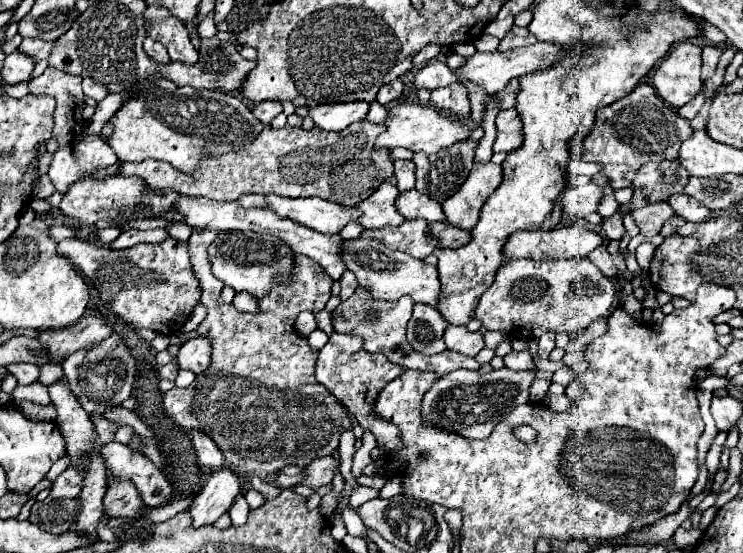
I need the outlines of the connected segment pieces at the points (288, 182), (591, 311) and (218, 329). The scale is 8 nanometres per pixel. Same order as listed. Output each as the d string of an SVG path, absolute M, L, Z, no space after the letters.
M366 120L350 124L346 130L340 132L326 132L320 128L304 130L304 128L292 128L284 126L280 130L266 130L262 136L258 136L248 148L242 152L230 152L226 156L212 156L208 162L202 162L202 168L194 176L186 176L184 172L178 172L167 162L157 160L143 160L142 162L121 162L118 174L123 176L139 176L146 180L150 186L156 188L174 188L180 194L188 196L206 196L218 202L230 202L236 200L242 194L280 194L290 198L306 198L306 196L320 196L322 200L330 200L336 204L355 207L358 202L366 200L386 178L394 174L392 162L388 158L390 152L386 150L374 150L374 140L382 132L380 124L370 124Z
M572 258L572 260L552 260L552 262L534 262L534 260L512 260L498 268L494 284L482 294L474 318L482 322L486 330L500 330L514 338L538 338L546 330L574 334L576 330L584 330L592 320L606 318L610 308L616 304L616 288L612 288L612 280L606 278L588 258Z
M200 230L190 236L190 256L194 272L202 284L202 302L208 308L208 316L198 326L198 334L210 336L212 340L212 364L202 372L188 388L174 386L164 394L166 414L186 430L200 430L210 436L226 458L226 468L232 468L236 474L246 478L266 478L282 470L286 464L306 466L314 458L332 454L338 448L340 428L350 428L350 418L344 412L342 404L314 380L314 364L318 350L308 346L308 340L294 330L294 320L303 311L318 312L325 308L330 298L332 280L322 272L322 266L306 256L296 256L292 282L288 286L274 286L274 292L264 300L264 314L244 314L238 312L232 304L224 304L220 292L224 288L222 280L212 274L208 260L208 246L212 244L218 232Z

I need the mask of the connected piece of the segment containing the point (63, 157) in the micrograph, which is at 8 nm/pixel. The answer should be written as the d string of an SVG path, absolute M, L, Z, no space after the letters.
M50 66L38 78L32 78L28 82L28 92L30 94L36 94L36 96L52 96L56 100L52 138L58 140L58 150L52 154L52 162L50 162L48 176L54 182L56 190L62 192L62 194L66 192L66 188L72 182L80 180L90 170L94 170L94 168L106 168L106 166L118 162L114 150L102 138L90 136L84 130L82 110L84 110L86 102L84 102L84 94L82 94L80 82L82 82L80 76L72 76L72 74L66 74L66 72L58 72L54 68L50 68Z

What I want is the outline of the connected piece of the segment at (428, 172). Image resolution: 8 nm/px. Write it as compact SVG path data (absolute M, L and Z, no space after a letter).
M462 140L432 156L424 156L422 152L414 154L416 190L426 192L436 202L444 202L456 194L472 170L476 146L474 140Z

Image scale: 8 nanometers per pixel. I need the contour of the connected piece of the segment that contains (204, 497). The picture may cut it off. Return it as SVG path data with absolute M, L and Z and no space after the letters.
M218 470L210 476L204 490L194 498L190 506L192 526L202 528L214 524L222 514L230 510L240 494L240 480L232 470Z

